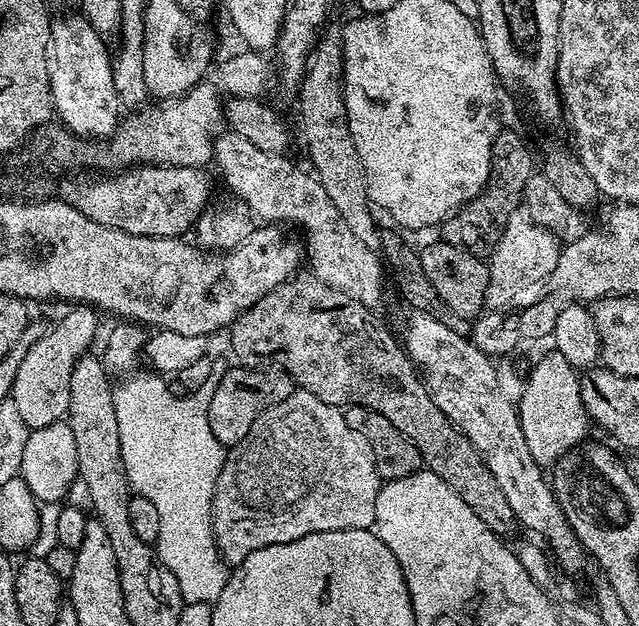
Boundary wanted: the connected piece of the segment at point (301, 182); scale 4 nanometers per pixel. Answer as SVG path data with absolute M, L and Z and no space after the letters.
M229 131L226 134L213 141L213 163L215 167L218 166L225 184L233 191L231 193L243 201L253 215L263 223L288 222L304 229L306 232L305 255L308 263L310 262L308 266L312 275L336 290L350 294L350 298L362 302L367 308L379 309L380 299L384 296L384 280L386 284L385 265L375 249L366 246L351 232L350 226L343 221L342 214L323 189L320 180L307 169L304 171L294 164L288 158L289 155L264 152L236 132Z

